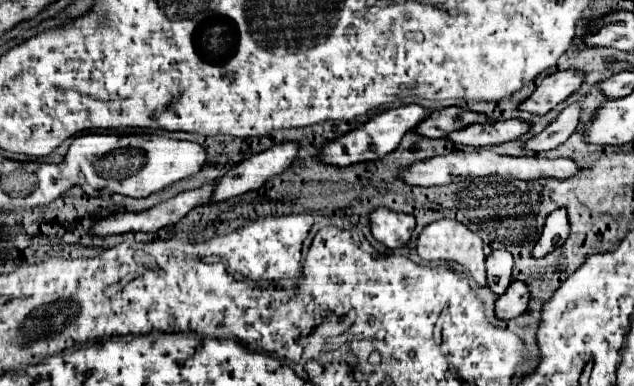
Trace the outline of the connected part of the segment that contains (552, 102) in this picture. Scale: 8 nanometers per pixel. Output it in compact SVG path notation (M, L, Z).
M562 70L546 76L540 86L532 92L532 96L520 104L522 110L532 114L546 114L556 108L568 96L572 96L584 82L582 70Z

